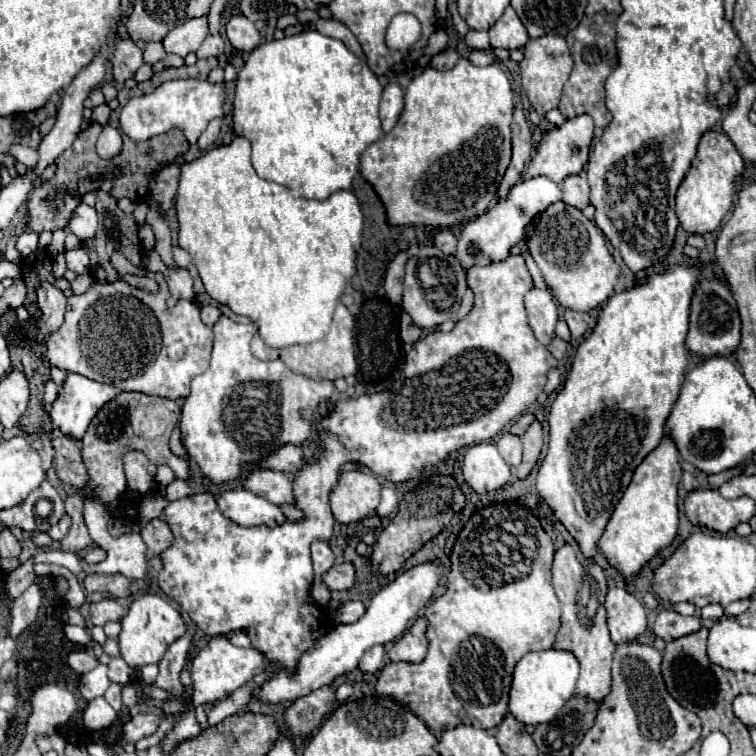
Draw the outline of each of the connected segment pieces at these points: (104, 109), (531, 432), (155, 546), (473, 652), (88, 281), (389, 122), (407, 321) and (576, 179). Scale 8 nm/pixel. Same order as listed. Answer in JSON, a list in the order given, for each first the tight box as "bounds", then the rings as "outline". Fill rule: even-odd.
[{"bounds":[93,103,111,125],"outline":[[[103,103],[103,105],[99,105],[99,107],[93,107],[93,121],[95,123],[99,123],[99,125],[107,125],[107,121],[109,121],[109,115],[111,115],[111,107],[107,105],[107,103]]]},{"bounds":[517,419,543,477],"outline":[[[537,419],[523,433],[521,443],[523,443],[523,463],[517,467],[517,477],[527,477],[531,473],[531,469],[535,467],[535,463],[541,455],[541,447],[543,447],[543,431],[541,431],[541,423]]]},{"bounds":[141,519,173,559],"outline":[[[151,519],[143,529],[141,529],[141,537],[147,545],[147,557],[151,559],[153,555],[159,555],[161,551],[165,551],[171,541],[173,541],[173,535],[171,535],[171,529],[165,521],[161,519]]]},{"bounds":[377,505,559,735],"outline":[[[489,505],[485,507],[483,511],[475,513],[469,523],[463,527],[463,531],[459,533],[457,541],[455,541],[455,547],[453,547],[453,553],[451,553],[451,573],[449,573],[449,583],[447,583],[447,591],[437,597],[433,603],[427,605],[425,609],[425,619],[429,621],[427,625],[427,641],[429,641],[429,651],[425,655],[425,659],[419,664],[413,663],[387,663],[381,673],[379,673],[379,679],[377,679],[377,693],[379,695],[387,695],[387,697],[393,697],[405,705],[409,705],[409,709],[419,715],[419,719],[423,719],[427,723],[427,727],[439,735],[443,733],[445,729],[451,729],[451,727],[457,727],[459,723],[463,725],[469,725],[469,719],[471,719],[471,725],[473,727],[479,727],[479,729],[495,729],[507,715],[507,701],[509,701],[509,687],[511,687],[511,675],[513,675],[513,669],[517,665],[517,661],[529,653],[529,651],[545,651],[545,649],[551,649],[553,647],[553,641],[555,641],[555,633],[559,629],[559,601],[555,597],[555,591],[551,587],[551,563],[553,563],[553,541],[551,537],[543,531],[541,523],[537,517],[531,517],[527,511],[523,511],[521,507],[517,505]]]},{"bounds":[71,273,93,295],"outline":[[[83,273],[83,275],[79,275],[75,281],[71,281],[71,291],[73,291],[75,295],[83,295],[91,285],[93,285],[91,275],[89,275],[89,273]]]},{"bounds":[379,85,403,133],"outline":[[[387,85],[383,91],[383,99],[381,99],[381,109],[379,109],[379,117],[383,123],[383,131],[389,133],[395,123],[399,121],[399,115],[403,111],[403,91],[399,85]]]},{"bounds":[401,313,423,343],"outline":[[[403,313],[401,315],[401,339],[405,343],[415,343],[421,335],[423,335],[423,329],[417,327],[407,313]]]},{"bounds":[561,173,589,209],"outline":[[[577,173],[577,175],[569,175],[563,183],[561,183],[561,191],[563,191],[563,203],[573,205],[577,209],[583,209],[589,205],[589,183],[585,173]]]}]

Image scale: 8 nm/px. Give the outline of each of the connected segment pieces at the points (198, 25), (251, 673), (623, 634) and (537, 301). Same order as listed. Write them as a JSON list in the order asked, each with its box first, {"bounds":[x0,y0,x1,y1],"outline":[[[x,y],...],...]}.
[{"bounds":[163,17,209,57],"outline":[[[207,17],[191,19],[191,21],[183,23],[181,27],[175,27],[173,31],[167,33],[167,37],[163,39],[165,53],[187,57],[189,53],[195,53],[199,49],[199,45],[203,43],[203,39],[207,35],[209,35]]]},{"bounds":[191,637,265,706],"outline":[[[213,637],[205,649],[191,663],[191,679],[193,679],[193,706],[215,703],[223,697],[229,697],[235,689],[251,681],[257,673],[265,669],[265,657],[257,649],[235,647],[227,637]]]},{"bounds":[605,587,647,643],"outline":[[[613,587],[605,599],[607,623],[613,643],[635,641],[647,629],[647,615],[641,601],[637,601],[625,589]]]},{"bounds":[525,287,557,345],"outline":[[[537,287],[529,289],[525,295],[525,309],[535,337],[543,345],[547,345],[549,339],[555,335],[555,323],[557,323],[557,305],[551,297],[551,291]]]}]

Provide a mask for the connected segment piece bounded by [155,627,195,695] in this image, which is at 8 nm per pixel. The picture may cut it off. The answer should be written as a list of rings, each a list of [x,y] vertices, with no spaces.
[[[187,627],[187,633],[177,639],[175,643],[171,643],[163,655],[163,659],[159,661],[159,677],[155,681],[157,687],[173,691],[175,695],[179,695],[183,691],[183,685],[179,681],[179,673],[185,667],[187,661],[187,651],[191,647],[191,639],[193,639],[193,629]]]

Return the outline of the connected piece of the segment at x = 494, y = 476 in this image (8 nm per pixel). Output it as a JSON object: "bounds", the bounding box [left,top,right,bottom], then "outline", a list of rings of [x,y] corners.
{"bounds":[463,443,511,491],"outline":[[[479,443],[467,449],[463,477],[477,491],[499,491],[511,479],[511,469],[493,443]]]}

